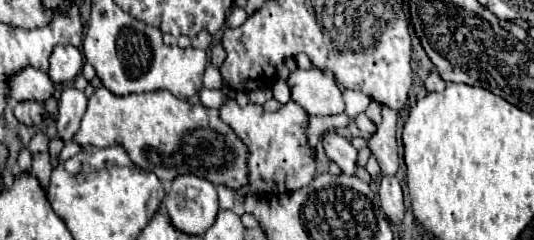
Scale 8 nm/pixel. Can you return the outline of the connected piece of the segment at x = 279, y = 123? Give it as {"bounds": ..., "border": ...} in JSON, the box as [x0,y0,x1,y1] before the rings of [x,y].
{"bounds":[203,64,317,196],"border":[[[211,64],[205,68],[203,84],[205,88],[217,88],[229,96],[225,106],[219,110],[221,118],[235,130],[235,134],[249,148],[249,184],[239,190],[241,194],[283,196],[293,190],[305,188],[313,180],[317,158],[307,138],[309,114],[301,106],[297,106],[297,102],[289,100],[277,112],[265,112],[263,106],[255,106],[255,104],[247,104],[245,108],[239,108],[235,102],[235,92],[223,82],[219,68]]]}

